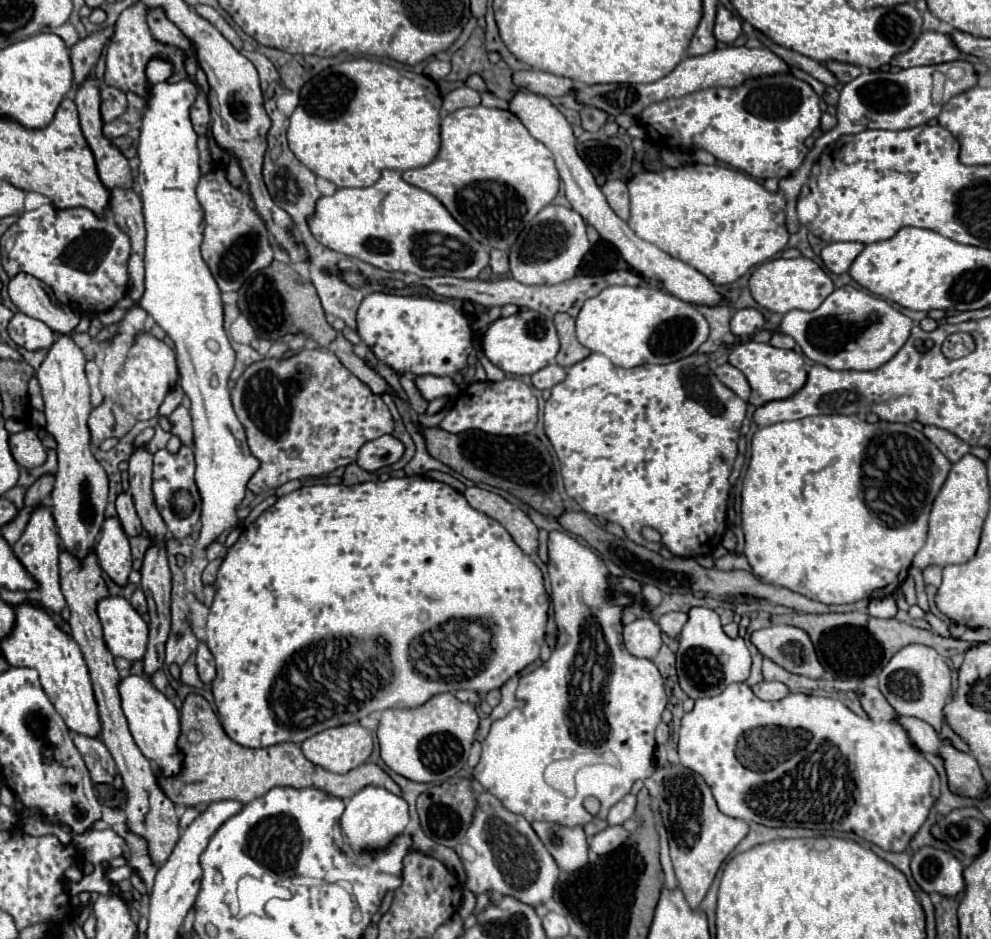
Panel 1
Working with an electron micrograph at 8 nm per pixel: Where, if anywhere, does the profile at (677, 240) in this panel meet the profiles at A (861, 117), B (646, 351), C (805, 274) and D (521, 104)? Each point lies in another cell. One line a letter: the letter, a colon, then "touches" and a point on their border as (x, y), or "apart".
A: touches (785, 210)
B: apart
C: touches (768, 260)
D: touches (672, 255)

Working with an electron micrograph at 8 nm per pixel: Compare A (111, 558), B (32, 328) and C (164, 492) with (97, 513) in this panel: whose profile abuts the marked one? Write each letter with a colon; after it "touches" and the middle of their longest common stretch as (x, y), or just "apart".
A: touches (99, 533)
B: touches (52, 342)
C: apart

